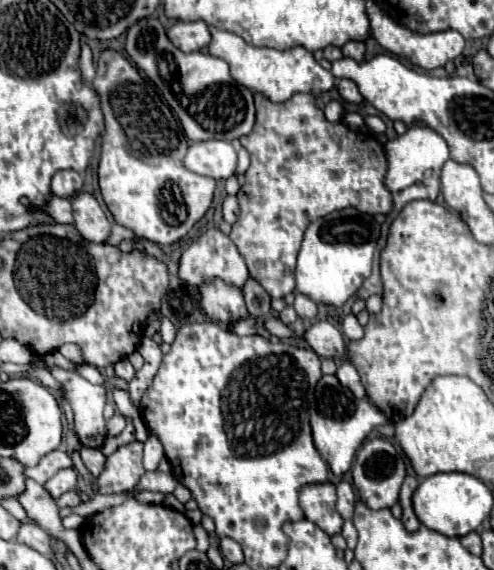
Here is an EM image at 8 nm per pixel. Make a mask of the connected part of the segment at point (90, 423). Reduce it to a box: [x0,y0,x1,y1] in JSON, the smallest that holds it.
[53,368,107,448]

